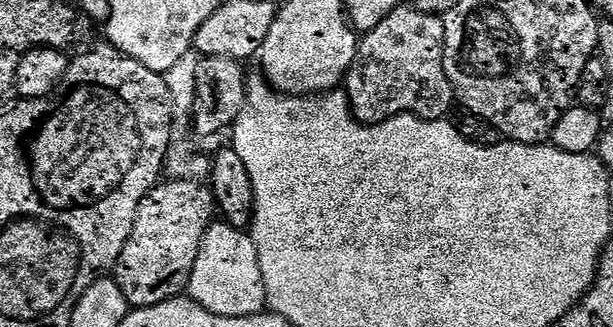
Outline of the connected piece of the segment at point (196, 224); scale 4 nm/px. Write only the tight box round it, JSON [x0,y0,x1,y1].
[114,180,218,309]

